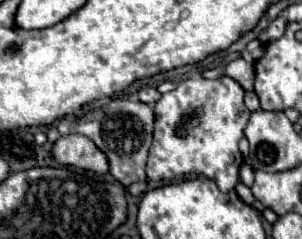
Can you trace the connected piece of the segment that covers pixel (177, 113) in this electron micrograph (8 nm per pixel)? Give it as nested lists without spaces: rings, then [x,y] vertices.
[[[229,76],[217,80],[193,78],[177,84],[175,90],[163,94],[155,106],[155,132],[149,150],[147,178],[155,182],[173,182],[189,176],[205,176],[213,180],[221,192],[229,192],[239,182],[243,156],[237,148],[249,110],[243,104],[245,90]]]

